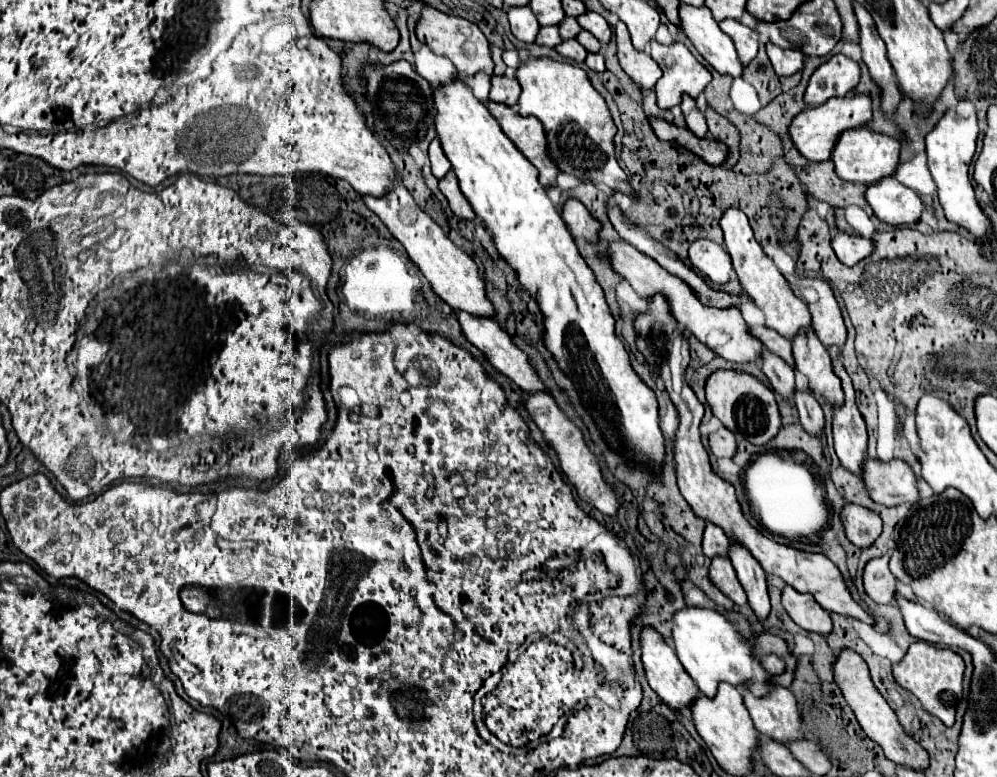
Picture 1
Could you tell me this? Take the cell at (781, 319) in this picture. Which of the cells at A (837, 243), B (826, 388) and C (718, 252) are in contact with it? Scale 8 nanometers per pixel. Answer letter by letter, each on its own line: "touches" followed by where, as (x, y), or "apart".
A: apart
B: touches (798, 331)
C: touches (730, 257)

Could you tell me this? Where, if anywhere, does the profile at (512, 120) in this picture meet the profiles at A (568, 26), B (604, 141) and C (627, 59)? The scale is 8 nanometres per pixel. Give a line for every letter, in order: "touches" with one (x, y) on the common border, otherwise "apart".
A: apart
B: touches (544, 133)
C: apart

